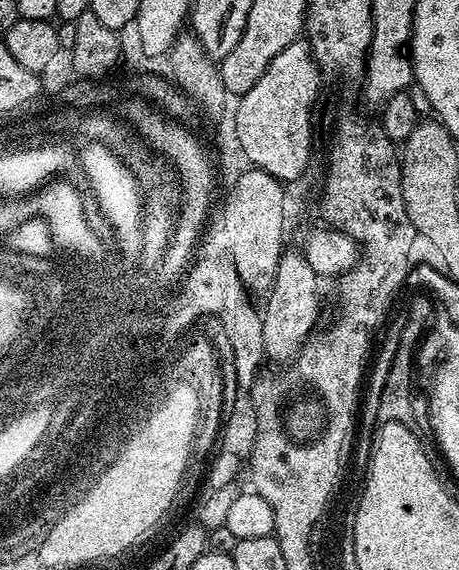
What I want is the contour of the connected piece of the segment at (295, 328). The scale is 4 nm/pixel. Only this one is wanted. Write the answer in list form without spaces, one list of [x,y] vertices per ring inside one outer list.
[[[287,251],[279,258],[277,275],[271,284],[270,293],[265,297],[267,306],[261,309],[264,351],[270,360],[290,362],[298,355],[307,338],[312,336],[316,328],[315,320],[319,317],[319,283],[321,277],[314,273],[302,252]]]

